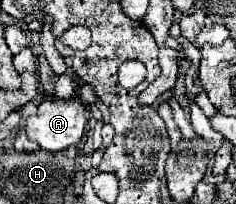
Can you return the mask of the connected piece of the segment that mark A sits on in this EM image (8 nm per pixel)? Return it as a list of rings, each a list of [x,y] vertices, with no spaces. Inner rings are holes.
[[[47,99],[37,115],[27,117],[27,137],[47,151],[63,151],[81,141],[87,111],[79,99]]]

